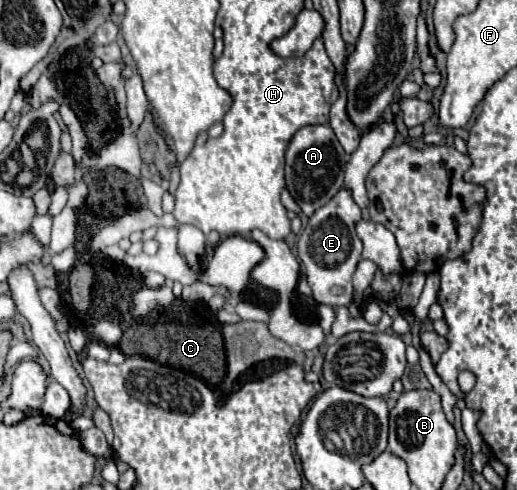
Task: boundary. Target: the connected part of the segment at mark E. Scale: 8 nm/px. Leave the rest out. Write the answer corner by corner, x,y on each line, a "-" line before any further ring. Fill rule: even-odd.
341,188
333,200
319,208
307,222
305,230
299,234
297,256
303,264
307,284
313,290
313,300
317,304
329,306
347,306
353,298
353,272
361,260
361,240
355,232
355,222
361,218
361,208
351,200
349,190

